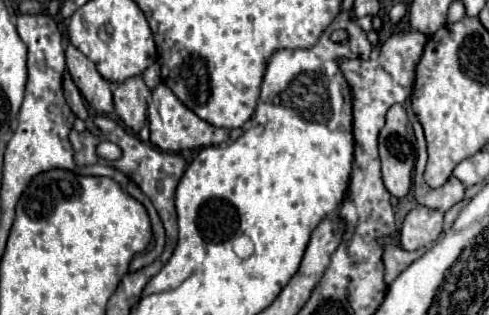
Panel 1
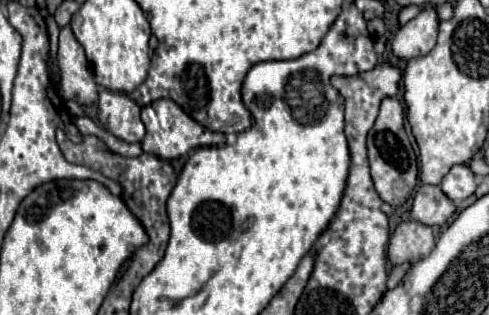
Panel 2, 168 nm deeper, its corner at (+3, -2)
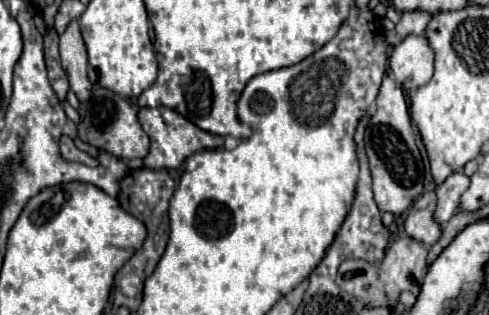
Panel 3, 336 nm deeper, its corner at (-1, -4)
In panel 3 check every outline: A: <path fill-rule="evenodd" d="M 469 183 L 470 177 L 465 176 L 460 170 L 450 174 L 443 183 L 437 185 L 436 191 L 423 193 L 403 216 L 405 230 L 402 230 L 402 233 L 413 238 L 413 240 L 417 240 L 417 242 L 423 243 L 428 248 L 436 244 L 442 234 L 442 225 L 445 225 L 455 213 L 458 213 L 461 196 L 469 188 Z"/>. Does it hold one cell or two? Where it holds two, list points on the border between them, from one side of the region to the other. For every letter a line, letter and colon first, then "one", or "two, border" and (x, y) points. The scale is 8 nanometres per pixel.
A: two, border (436, 191), (432, 217), (441, 225)

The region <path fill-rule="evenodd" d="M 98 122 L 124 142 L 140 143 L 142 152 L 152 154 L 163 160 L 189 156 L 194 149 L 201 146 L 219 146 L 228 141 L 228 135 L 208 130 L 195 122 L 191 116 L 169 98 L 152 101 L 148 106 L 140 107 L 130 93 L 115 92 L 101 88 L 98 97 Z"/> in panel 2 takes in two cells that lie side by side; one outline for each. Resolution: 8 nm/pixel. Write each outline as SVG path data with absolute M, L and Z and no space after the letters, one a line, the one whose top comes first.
M101 88L97 104L97 121L105 125L111 134L124 142L142 142L146 133L140 118L142 107L131 98L130 93Z
M160 98L152 101L148 106L143 106L140 118L146 129L145 137L140 142L142 152L163 158L163 160L171 161L174 158L189 156L194 149L201 146L219 146L228 141L226 133L211 131L201 126L169 98Z

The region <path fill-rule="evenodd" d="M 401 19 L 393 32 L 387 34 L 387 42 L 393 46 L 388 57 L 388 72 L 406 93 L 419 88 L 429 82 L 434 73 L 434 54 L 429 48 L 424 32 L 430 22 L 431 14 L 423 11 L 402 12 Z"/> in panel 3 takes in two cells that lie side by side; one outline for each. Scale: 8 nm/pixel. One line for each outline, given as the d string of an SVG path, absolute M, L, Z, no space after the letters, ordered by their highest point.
M423 11L402 12L401 19L396 24L393 32L387 34L387 42L395 47L401 44L409 35L424 35L431 14Z
M409 35L393 47L387 68L406 93L429 82L434 73L434 54L425 36Z

